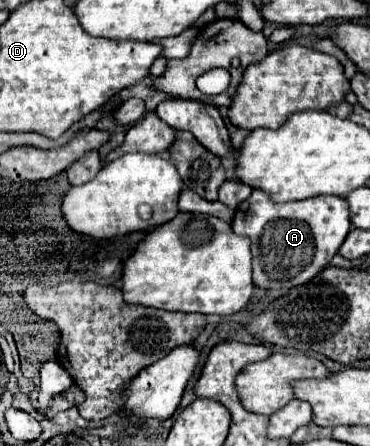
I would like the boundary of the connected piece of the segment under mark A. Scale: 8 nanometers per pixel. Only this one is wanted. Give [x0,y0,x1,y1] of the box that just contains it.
[231,191,351,289]

